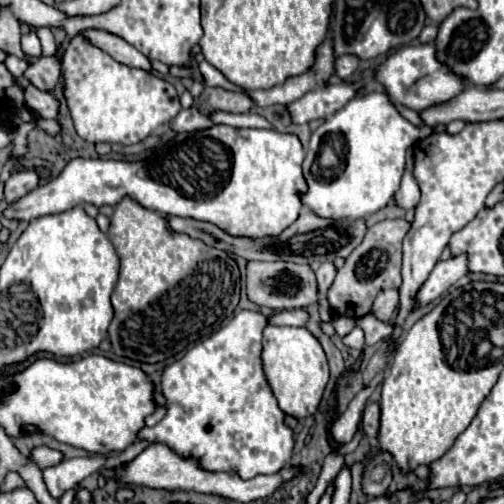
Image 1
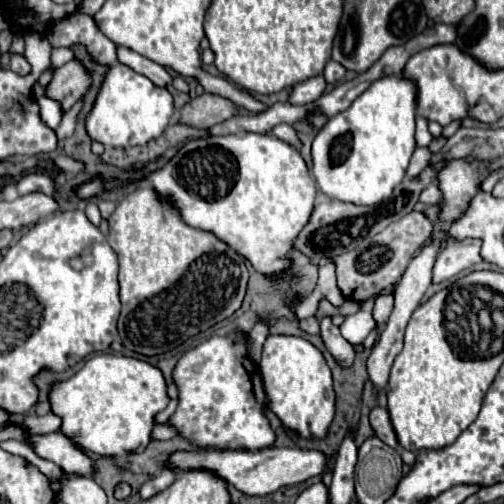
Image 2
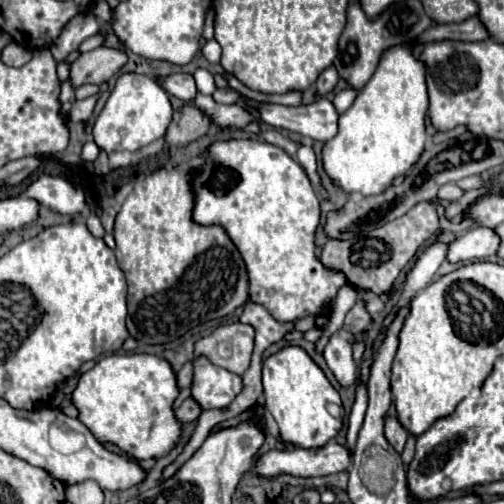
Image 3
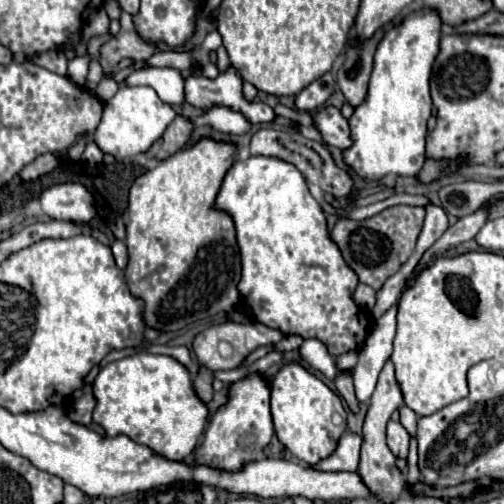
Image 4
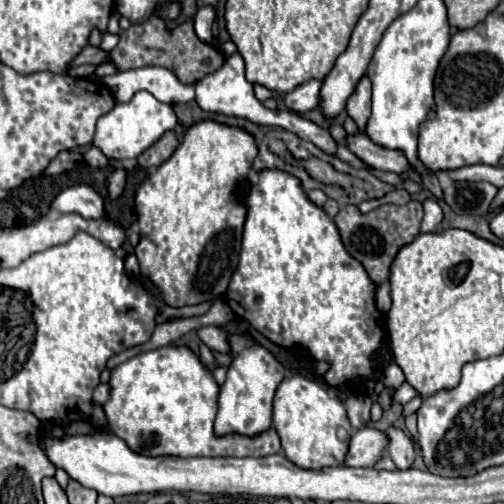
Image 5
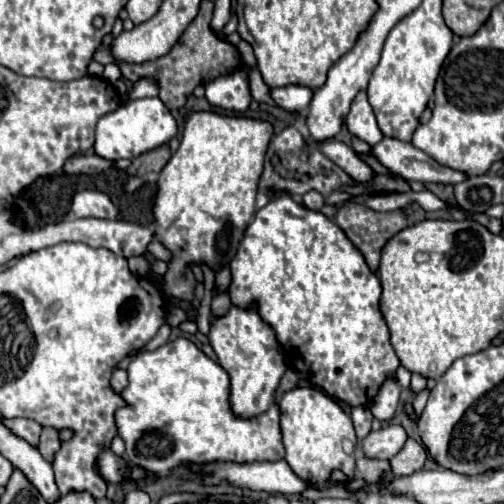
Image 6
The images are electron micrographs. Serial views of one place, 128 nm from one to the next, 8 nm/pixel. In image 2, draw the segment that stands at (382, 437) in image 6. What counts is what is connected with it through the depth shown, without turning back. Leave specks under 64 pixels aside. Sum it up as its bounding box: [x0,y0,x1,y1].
[168,448,328,496]

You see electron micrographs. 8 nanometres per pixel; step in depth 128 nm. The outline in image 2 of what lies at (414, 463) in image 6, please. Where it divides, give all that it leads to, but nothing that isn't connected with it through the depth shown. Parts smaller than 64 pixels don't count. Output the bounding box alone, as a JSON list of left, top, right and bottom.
[370,408,400,448]

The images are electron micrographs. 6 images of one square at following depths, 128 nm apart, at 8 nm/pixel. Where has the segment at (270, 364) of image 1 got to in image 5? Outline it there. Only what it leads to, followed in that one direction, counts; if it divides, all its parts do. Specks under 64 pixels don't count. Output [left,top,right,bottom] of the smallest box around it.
[272,376,350,468]

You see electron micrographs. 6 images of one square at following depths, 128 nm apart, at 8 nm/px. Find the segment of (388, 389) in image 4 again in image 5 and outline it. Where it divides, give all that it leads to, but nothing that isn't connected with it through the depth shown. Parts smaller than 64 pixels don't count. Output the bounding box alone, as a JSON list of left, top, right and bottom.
[394,382,418,404]

